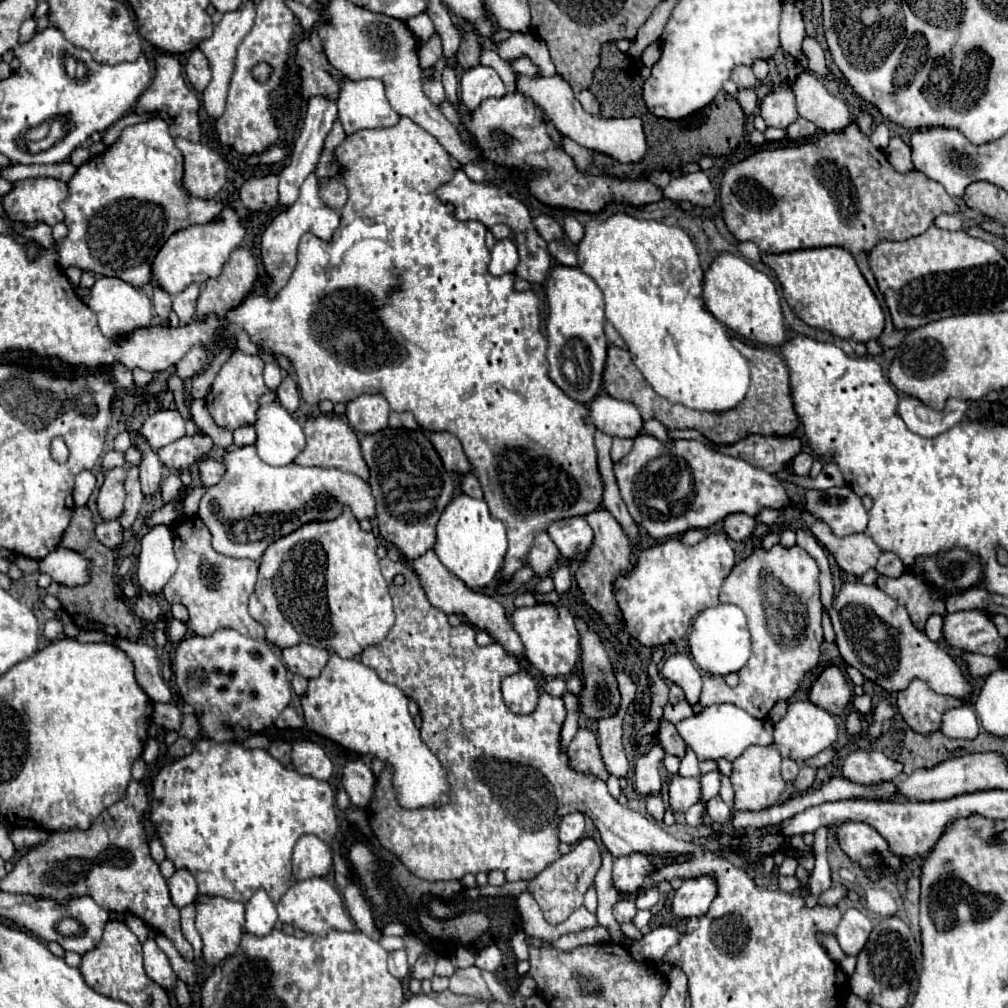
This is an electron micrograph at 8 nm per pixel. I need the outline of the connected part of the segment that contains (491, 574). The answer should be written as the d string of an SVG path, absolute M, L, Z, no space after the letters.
M460 494L448 504L438 522L438 542L434 552L440 562L466 586L472 590L486 588L498 578L502 570L506 554L506 528L500 520L490 516L484 500Z

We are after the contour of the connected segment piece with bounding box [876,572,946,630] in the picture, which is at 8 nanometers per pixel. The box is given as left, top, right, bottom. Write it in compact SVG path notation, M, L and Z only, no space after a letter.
M910 572L902 574L900 578L878 576L876 586L908 610L908 614L912 618L912 624L918 630L924 630L926 620L932 614L940 614L942 618L946 616L944 598L942 596L934 598L932 588L928 584L924 584L920 578L914 578Z

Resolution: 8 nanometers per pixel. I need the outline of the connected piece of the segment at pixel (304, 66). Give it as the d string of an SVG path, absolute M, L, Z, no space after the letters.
M316 26L310 40L304 38L296 44L296 64L302 74L300 94L304 98L314 94L330 94L330 98L338 98L338 80L342 80L342 76L328 64L320 38L316 36Z

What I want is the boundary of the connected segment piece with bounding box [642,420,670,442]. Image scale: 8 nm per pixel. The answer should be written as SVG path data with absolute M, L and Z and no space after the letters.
M648 420L648 422L644 424L642 432L644 432L644 434L650 434L650 436L656 436L656 438L662 440L662 442L668 442L668 440L670 440L668 434L666 434L666 428L664 428L660 422L654 422L654 420Z

